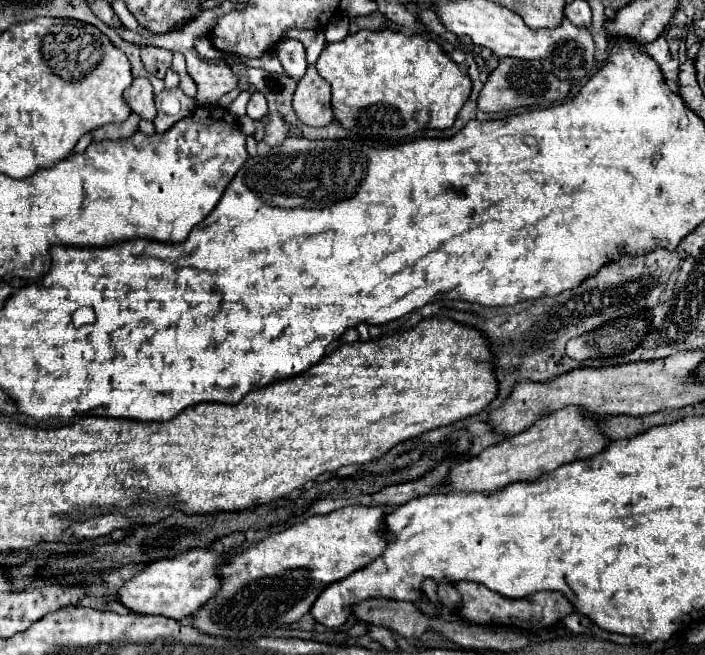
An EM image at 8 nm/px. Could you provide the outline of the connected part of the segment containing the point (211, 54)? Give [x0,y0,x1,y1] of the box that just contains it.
[194,36,224,60]

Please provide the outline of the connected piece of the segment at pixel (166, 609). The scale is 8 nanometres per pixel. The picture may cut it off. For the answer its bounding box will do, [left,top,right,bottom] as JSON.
[116,548,226,620]

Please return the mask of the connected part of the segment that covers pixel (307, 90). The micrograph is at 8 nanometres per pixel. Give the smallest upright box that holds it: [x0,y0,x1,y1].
[294,66,334,126]

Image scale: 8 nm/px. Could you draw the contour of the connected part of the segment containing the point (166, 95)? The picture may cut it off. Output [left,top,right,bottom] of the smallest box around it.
[154,86,196,132]

